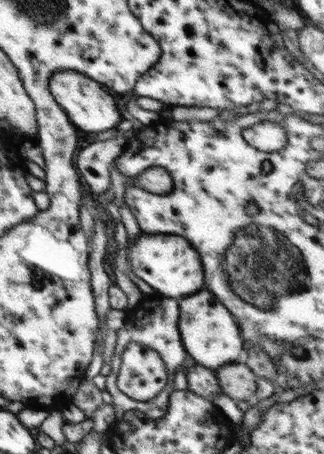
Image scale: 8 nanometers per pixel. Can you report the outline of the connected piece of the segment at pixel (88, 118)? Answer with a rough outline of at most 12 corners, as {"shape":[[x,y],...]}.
{"shape":[[70,70],[49,88],[77,131],[115,130],[122,121],[101,83]]}

